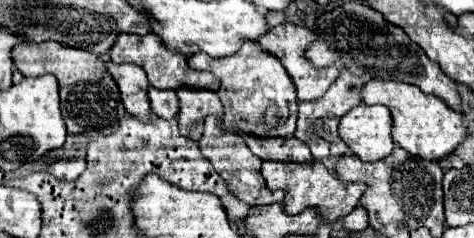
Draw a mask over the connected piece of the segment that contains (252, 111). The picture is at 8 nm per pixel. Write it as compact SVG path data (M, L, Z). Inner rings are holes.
M250 40L244 42L242 48L224 58L212 58L204 52L192 54L188 58L188 66L194 70L208 70L220 80L218 96L224 106L224 118L222 118L222 130L234 132L234 134L252 134L252 136L278 136L280 132L270 132L264 128L262 116L270 104L276 104L282 114L282 122L290 116L288 106L296 102L296 88L292 84L292 78L288 76L286 68L272 56L270 52L264 52L258 42Z

